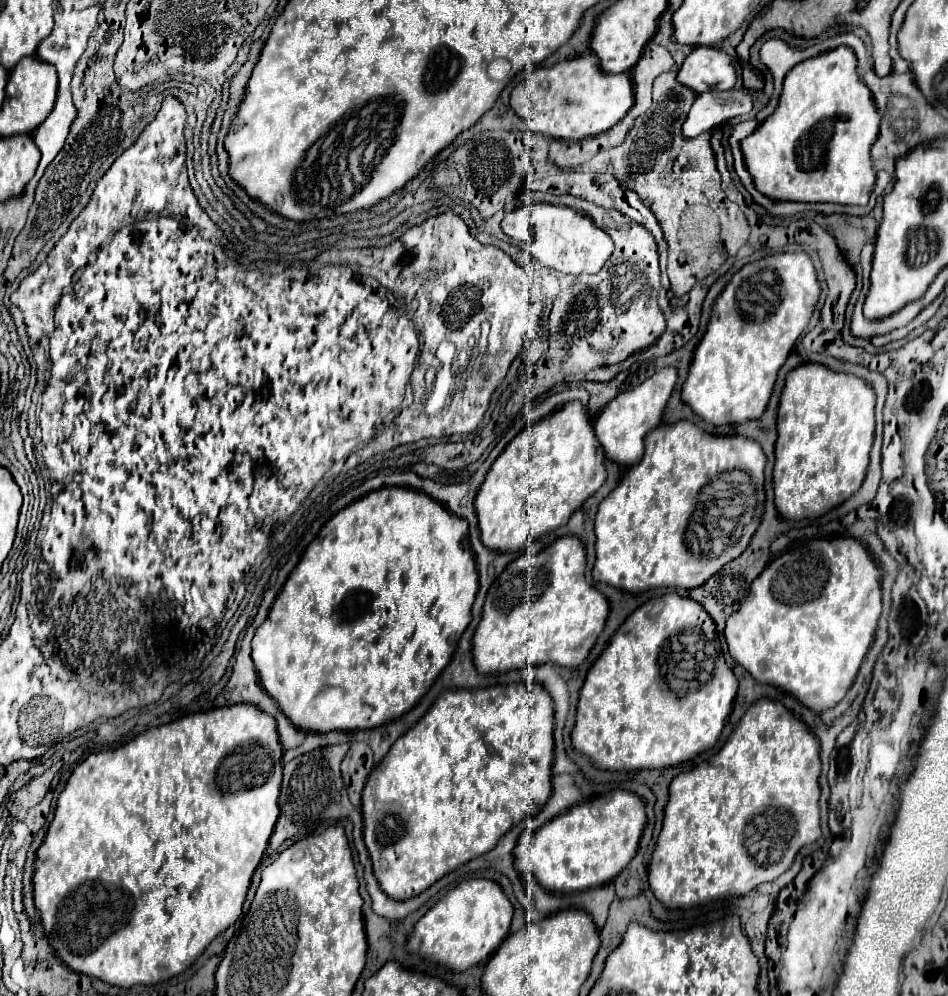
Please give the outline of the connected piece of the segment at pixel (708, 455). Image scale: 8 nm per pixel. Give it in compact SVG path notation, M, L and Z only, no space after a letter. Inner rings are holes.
M687 420L669 426L661 424L651 430L645 436L643 460L629 468L619 486L599 504L595 516L597 560L593 578L631 594L669 586L693 590L707 582L721 566L743 554L761 522L765 462L761 446L745 436L711 436ZM715 544L719 548L727 544L727 554L717 554Z

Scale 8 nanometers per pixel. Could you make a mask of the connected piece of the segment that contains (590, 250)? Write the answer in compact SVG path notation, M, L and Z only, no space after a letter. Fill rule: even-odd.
M529 204L509 212L501 228L507 236L523 242L529 252L539 258L545 266L555 268L565 274L595 274L601 270L605 260L613 250L613 240L599 230L591 218L573 210L569 206L553 206L553 204Z

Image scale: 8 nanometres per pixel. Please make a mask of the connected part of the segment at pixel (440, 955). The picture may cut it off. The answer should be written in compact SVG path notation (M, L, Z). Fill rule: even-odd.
M465 880L419 918L407 940L407 952L447 966L453 972L463 972L487 960L501 946L509 932L511 916L513 906L497 882Z

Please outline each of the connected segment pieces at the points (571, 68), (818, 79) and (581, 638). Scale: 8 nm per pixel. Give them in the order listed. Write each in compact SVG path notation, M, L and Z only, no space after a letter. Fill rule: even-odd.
M583 54L551 68L537 68L511 92L511 108L527 126L543 136L581 140L609 130L633 106L633 86L627 74L603 74L595 54Z
M839 46L797 64L783 82L777 110L763 120L753 134L741 140L741 152L755 188L775 202L833 202L865 206L875 186L869 150L879 134L879 116L869 88L857 76L857 58L847 46Z
M563 536L535 556L521 554L503 570L501 576L495 578L485 598L483 618L473 634L473 662L479 674L509 672L527 664L541 666L547 662L577 668L589 656L589 650L605 628L609 602L585 580L585 564L587 560L581 540L577 536Z

